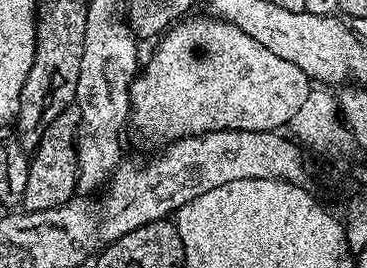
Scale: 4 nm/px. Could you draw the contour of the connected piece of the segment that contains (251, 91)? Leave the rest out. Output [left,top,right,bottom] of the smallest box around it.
[129,16,312,148]

